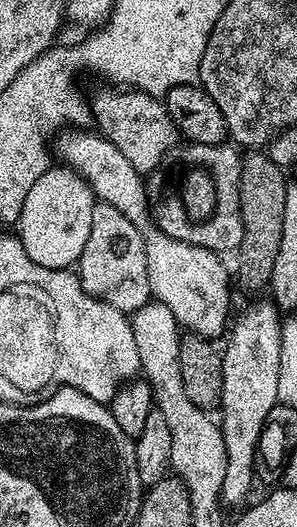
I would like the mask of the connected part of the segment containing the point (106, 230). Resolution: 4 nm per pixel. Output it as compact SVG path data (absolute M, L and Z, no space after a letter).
M103 203L94 207L94 223L90 223L90 239L86 239L86 247L78 262L78 276L90 296L110 303L110 307L123 313L131 315L149 304L152 288L146 267L144 240L138 227L134 227L134 223L130 223L118 207Z

